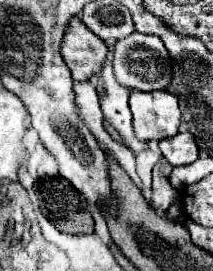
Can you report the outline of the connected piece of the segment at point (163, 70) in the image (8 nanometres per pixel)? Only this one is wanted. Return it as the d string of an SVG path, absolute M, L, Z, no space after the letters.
M133 32L131 36L117 40L113 50L113 72L121 86L127 86L131 90L141 90L141 92L167 90L173 78L171 56L165 44L161 42L161 38L153 34L139 34L139 32Z

